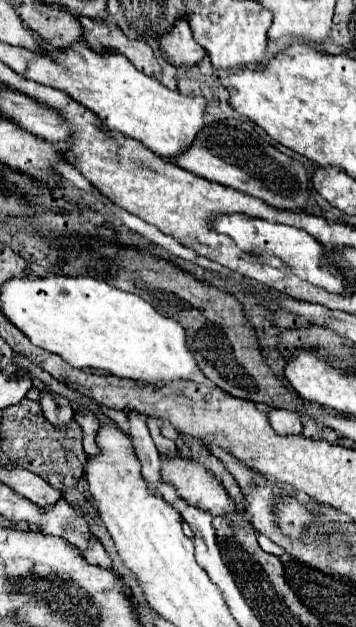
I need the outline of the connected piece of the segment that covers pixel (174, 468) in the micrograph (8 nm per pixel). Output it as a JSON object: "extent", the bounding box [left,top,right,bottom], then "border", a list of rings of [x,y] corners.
{"extent":[162,456,234,516],"border":[[[162,456],[162,480],[176,486],[190,504],[210,510],[214,516],[234,516],[234,502],[228,498],[222,482],[202,464],[192,460],[170,460]]]}

